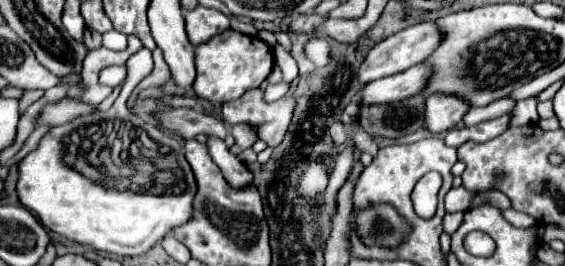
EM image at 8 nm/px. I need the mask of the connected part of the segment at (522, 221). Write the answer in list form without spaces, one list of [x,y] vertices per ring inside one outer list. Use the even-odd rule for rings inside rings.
[[[505,209],[505,211],[501,211],[501,213],[503,213],[503,217],[505,217],[511,225],[515,225],[515,227],[531,227],[531,225],[537,225],[533,217],[527,217],[525,213],[519,213],[519,211],[515,211],[515,209]]]

